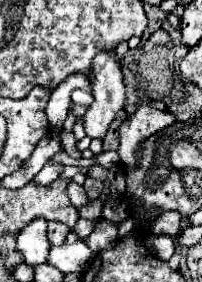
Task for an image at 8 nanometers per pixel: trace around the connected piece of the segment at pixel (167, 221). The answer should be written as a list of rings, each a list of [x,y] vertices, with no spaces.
[[[165,211],[161,213],[155,223],[153,223],[153,233],[163,233],[163,235],[171,235],[177,237],[181,231],[181,215],[173,213],[173,211]]]

